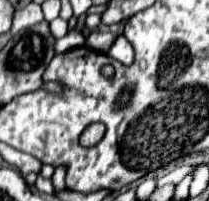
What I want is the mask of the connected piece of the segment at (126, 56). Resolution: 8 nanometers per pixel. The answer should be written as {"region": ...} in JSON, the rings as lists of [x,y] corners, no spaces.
{"region":[[[124,35],[118,37],[118,41],[112,45],[112,49],[108,51],[108,55],[124,65],[132,65],[134,63],[134,47],[128,43],[128,39]]]}

